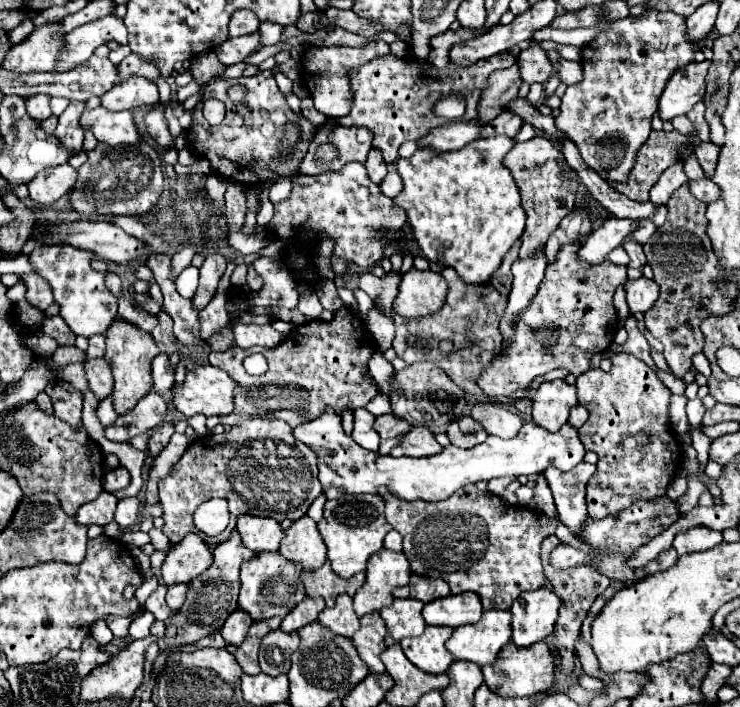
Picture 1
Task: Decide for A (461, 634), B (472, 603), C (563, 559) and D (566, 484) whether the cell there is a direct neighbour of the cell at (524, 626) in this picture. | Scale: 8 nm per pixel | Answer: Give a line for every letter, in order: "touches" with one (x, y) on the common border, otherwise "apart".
A: touches (510, 624)
B: apart
C: apart
D: apart

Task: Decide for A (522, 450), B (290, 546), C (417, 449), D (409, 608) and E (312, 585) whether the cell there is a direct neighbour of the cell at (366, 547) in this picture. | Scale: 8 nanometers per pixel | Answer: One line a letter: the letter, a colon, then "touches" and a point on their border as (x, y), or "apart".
A: touches (352, 494)
B: touches (323, 540)
C: apart
D: apart
E: touches (337, 573)

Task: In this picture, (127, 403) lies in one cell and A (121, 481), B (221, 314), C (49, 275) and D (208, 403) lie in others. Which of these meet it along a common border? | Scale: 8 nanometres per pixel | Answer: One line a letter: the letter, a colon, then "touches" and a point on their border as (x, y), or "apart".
A: apart
B: apart
C: touches (110, 325)
D: apart

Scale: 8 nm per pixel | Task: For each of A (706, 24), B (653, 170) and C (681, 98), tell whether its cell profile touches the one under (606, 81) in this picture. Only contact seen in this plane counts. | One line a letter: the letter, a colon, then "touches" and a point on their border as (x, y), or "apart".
A: touches (686, 37)
B: touches (634, 163)
C: touches (667, 82)

